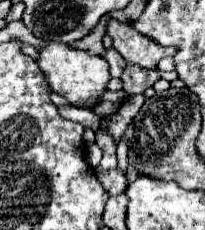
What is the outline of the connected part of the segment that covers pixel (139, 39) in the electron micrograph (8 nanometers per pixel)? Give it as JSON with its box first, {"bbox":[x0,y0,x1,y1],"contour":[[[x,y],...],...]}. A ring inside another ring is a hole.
{"bbox":[106,21,176,69],"contour":[[[108,21],[106,33],[112,37],[112,47],[124,57],[128,65],[138,65],[142,69],[156,69],[162,57],[174,55],[176,47],[158,47],[154,41],[132,29],[132,23]]]}

